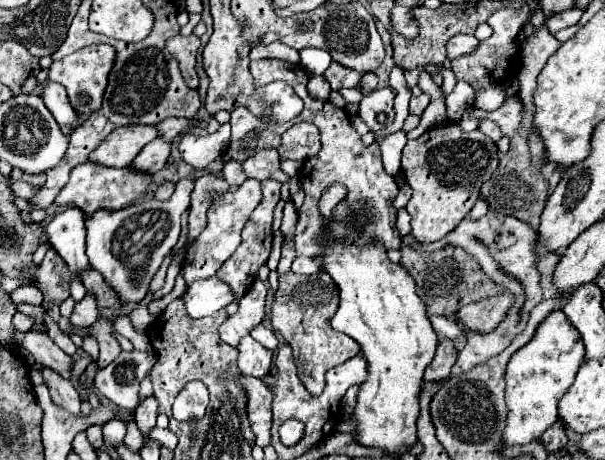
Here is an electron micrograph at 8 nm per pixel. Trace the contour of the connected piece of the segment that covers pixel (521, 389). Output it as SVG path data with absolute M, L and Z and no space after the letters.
M562 308L550 312L536 328L532 340L516 350L506 368L506 404L508 420L502 434L504 444L528 444L558 418L558 402L572 384L580 364L584 362L584 344L576 328L568 324Z

